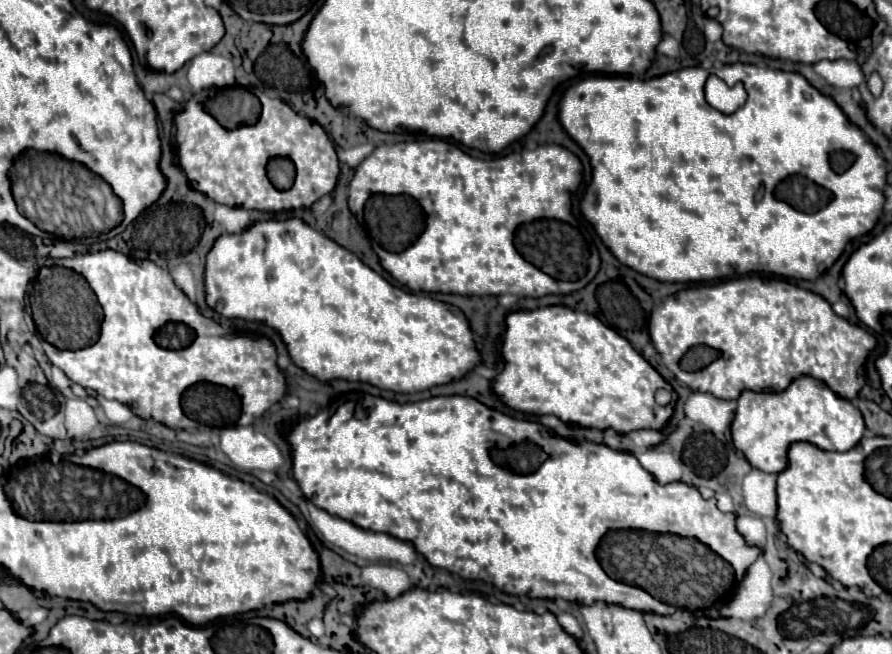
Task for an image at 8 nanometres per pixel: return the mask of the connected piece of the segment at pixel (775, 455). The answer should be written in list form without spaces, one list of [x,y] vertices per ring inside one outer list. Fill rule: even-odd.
[[[799,376],[783,392],[745,390],[737,400],[735,420],[731,424],[735,448],[743,452],[753,468],[773,474],[787,466],[787,446],[793,442],[811,442],[821,450],[845,452],[861,440],[863,432],[865,422],[861,412],[811,376]]]

